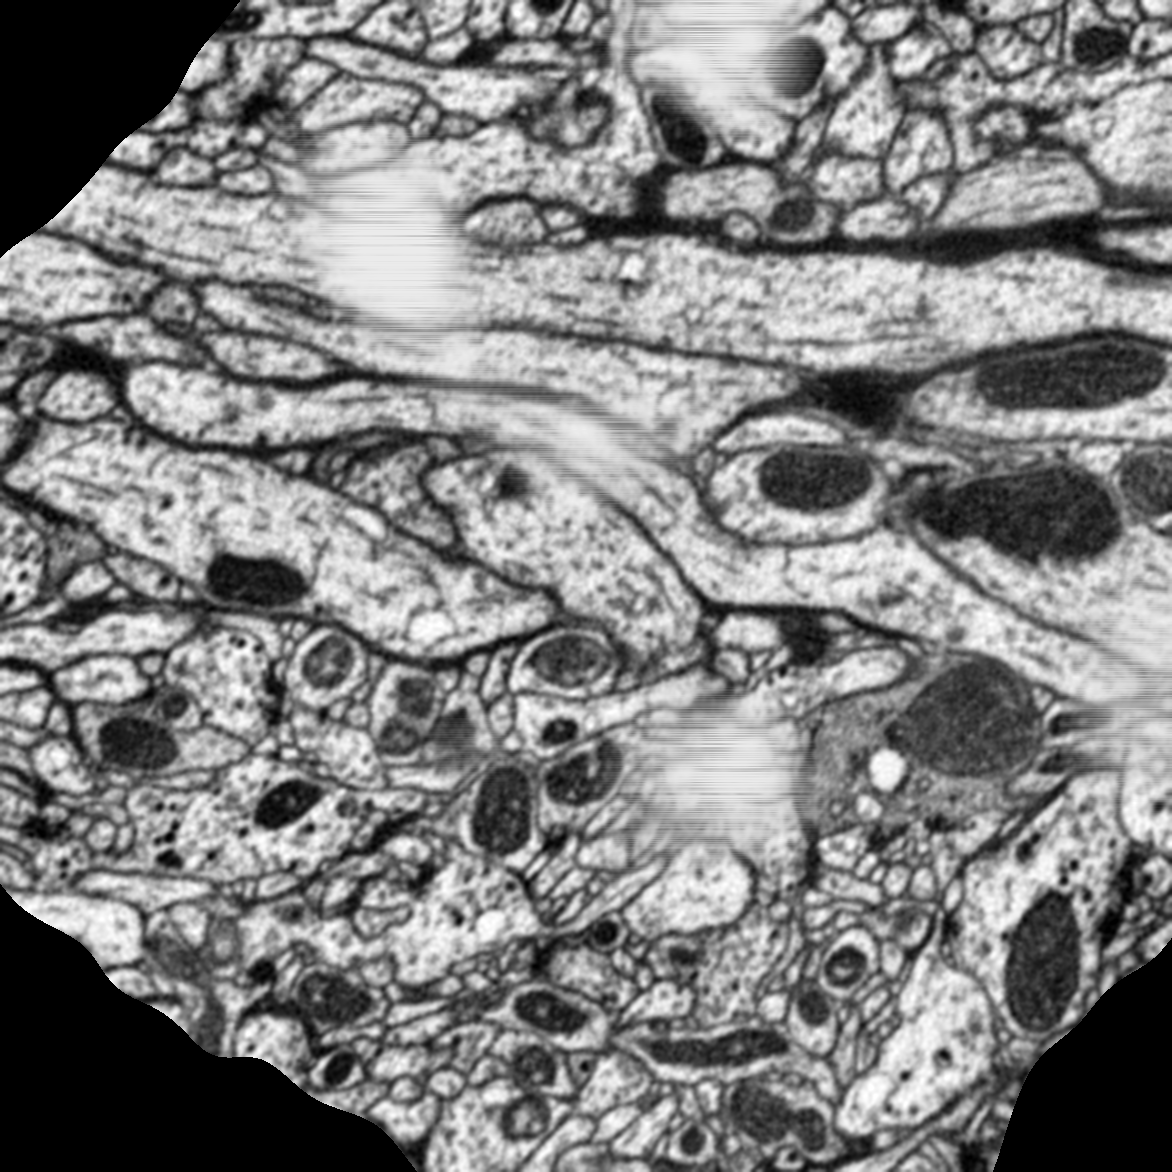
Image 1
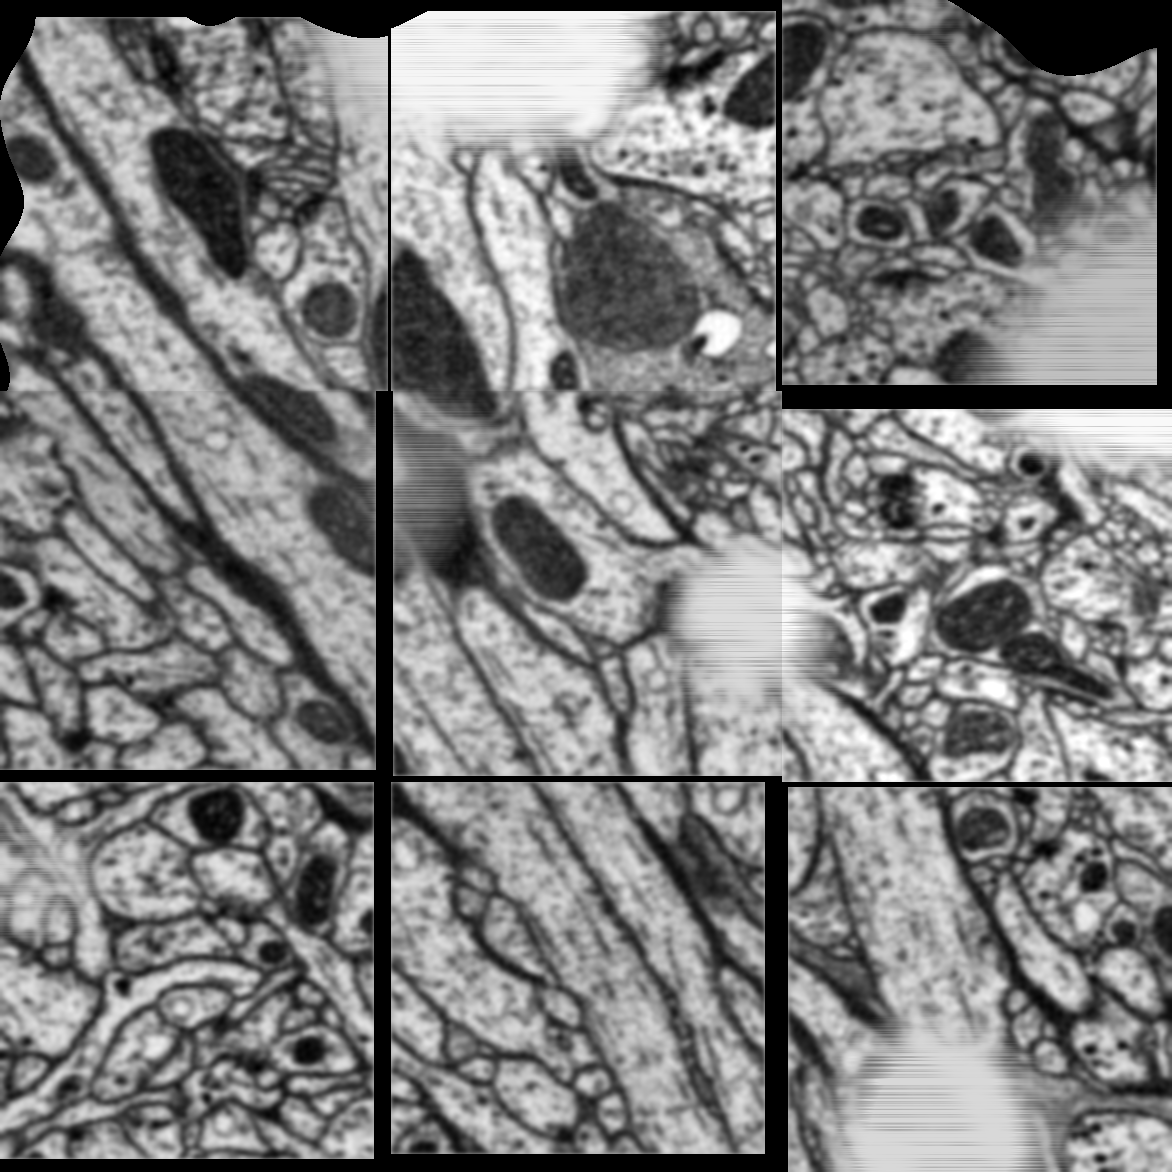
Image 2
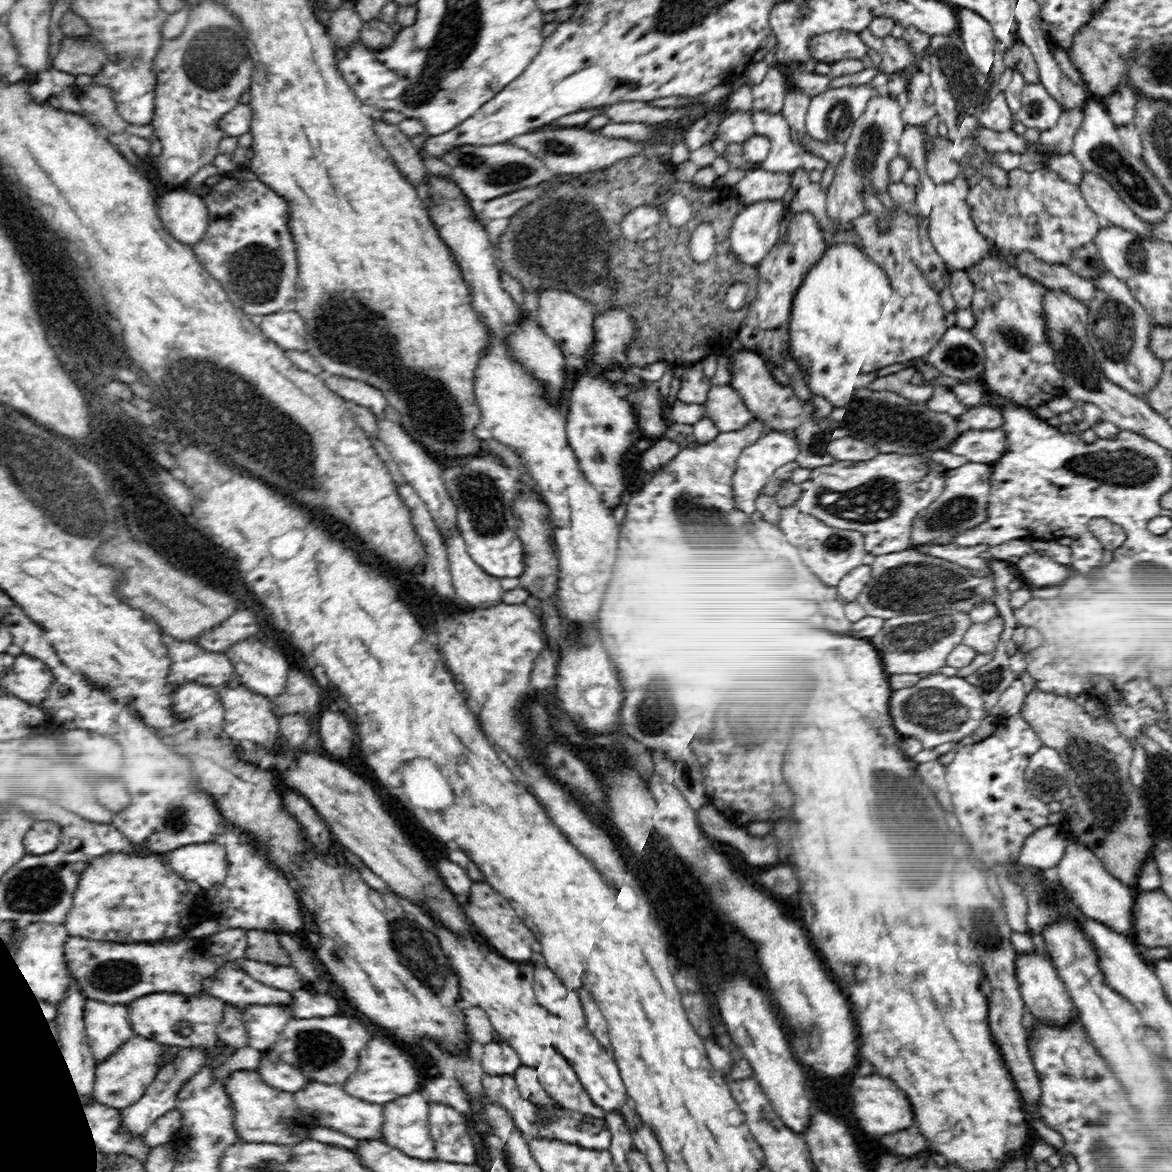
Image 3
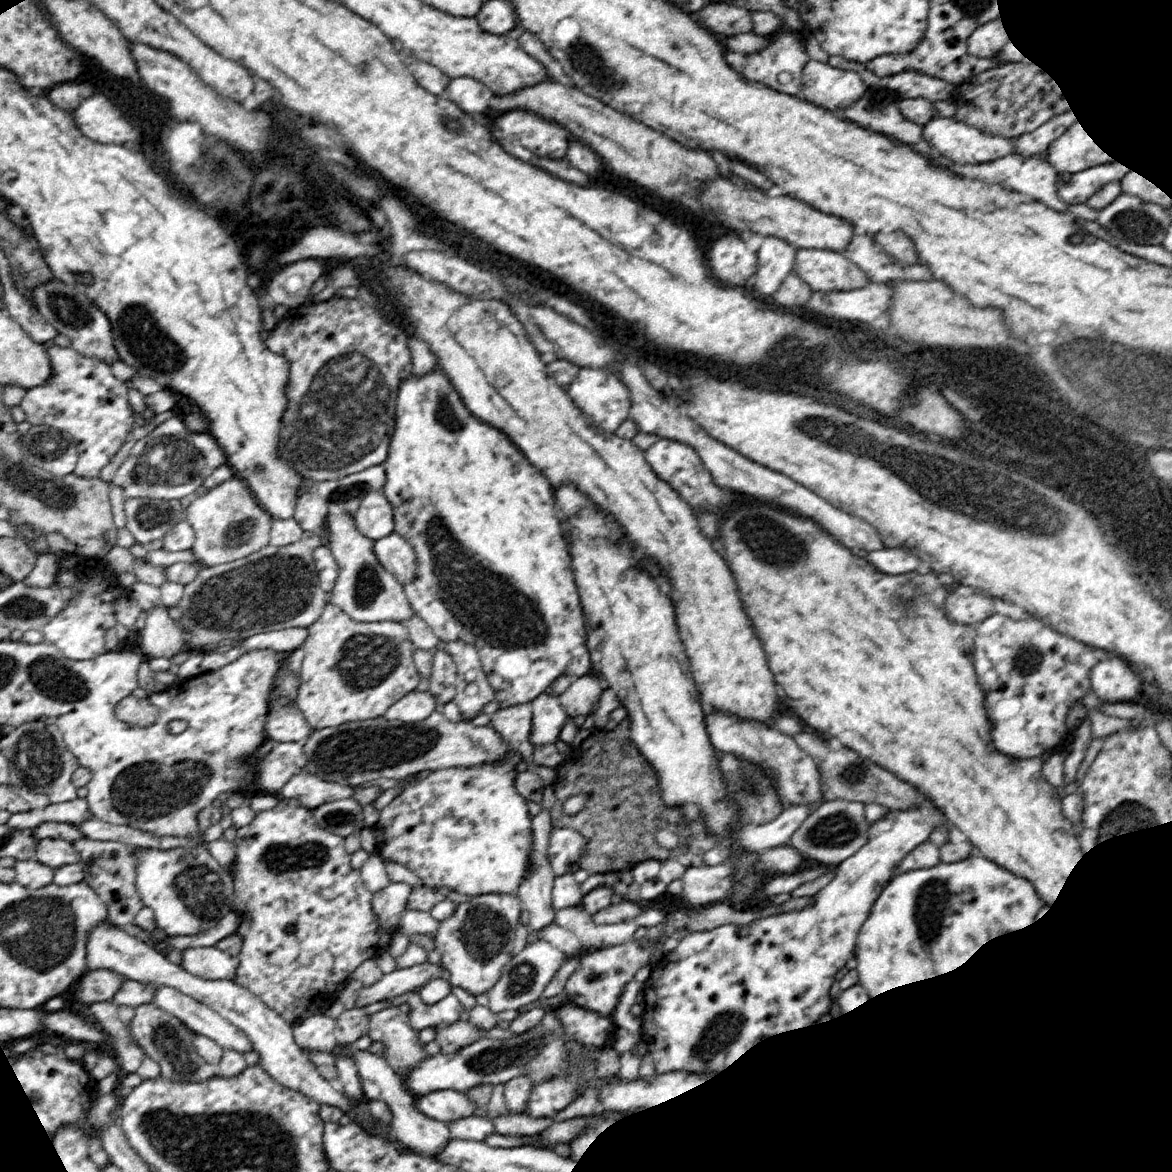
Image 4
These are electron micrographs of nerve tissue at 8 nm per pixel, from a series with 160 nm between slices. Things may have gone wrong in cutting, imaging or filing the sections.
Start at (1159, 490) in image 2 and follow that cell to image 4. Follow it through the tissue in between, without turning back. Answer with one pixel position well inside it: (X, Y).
(109, 868)

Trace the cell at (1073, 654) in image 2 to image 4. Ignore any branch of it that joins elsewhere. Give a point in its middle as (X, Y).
(161, 637)

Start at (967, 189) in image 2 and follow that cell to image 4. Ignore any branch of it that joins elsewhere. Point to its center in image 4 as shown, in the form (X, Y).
(475, 943)

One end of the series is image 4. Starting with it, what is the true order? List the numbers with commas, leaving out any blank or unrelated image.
4, 3, 1, 2

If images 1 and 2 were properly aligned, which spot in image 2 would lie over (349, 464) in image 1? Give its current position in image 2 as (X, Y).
(822, 935)

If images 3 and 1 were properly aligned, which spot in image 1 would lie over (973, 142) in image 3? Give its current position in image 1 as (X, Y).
(713, 1063)

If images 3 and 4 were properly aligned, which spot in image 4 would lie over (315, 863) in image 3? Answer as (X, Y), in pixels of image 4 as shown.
(724, 118)

